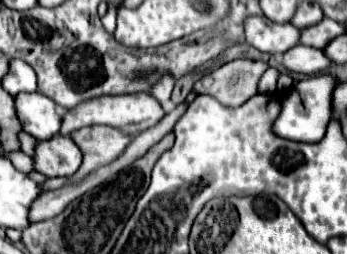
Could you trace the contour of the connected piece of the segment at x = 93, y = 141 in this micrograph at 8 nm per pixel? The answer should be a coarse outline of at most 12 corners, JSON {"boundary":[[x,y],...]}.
{"boundary":[[86,126],[70,138],[82,164],[70,178],[48,178],[44,192],[80,182],[116,160],[130,136],[112,126]]}

